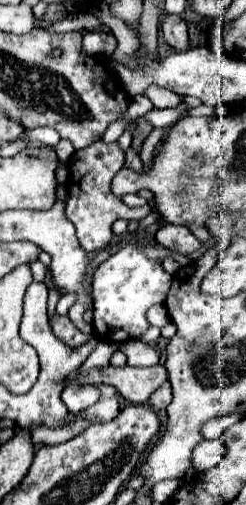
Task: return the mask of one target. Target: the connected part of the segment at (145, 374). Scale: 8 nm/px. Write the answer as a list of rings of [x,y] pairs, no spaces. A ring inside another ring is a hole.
[[[106,365],[106,367],[98,367],[98,369],[90,369],[90,371],[76,371],[74,379],[66,379],[64,385],[96,385],[96,383],[104,383],[104,385],[112,385],[124,399],[128,399],[130,403],[146,403],[150,399],[150,395],[168,379],[164,365],[154,365],[148,369],[138,369],[138,367],[114,367],[114,365]]]

